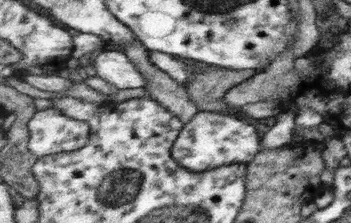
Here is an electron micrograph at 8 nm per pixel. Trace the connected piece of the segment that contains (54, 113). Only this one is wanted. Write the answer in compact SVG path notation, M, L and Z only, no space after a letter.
M52 107L37 111L36 114L32 117L32 120L28 124L30 133L29 148L40 158L40 157L49 157L50 155L59 154L60 152L69 152L83 148L90 141L91 128L87 122L73 120L69 116L62 114L61 109L57 107Z

